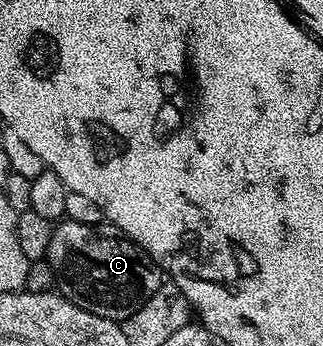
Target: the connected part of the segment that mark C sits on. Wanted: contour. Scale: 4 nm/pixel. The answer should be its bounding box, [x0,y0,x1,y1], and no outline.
[45,220,164,320]

